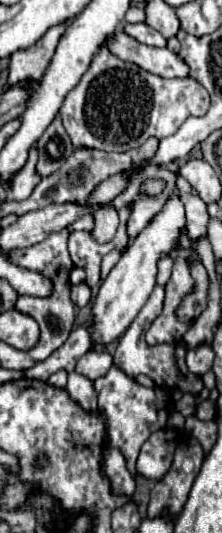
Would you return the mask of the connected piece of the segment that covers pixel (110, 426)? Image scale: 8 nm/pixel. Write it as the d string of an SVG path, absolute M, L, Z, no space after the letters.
M112 367L104 377L94 381L98 391L98 407L106 419L108 445L118 447L126 459L126 467L134 473L134 459L138 459L138 451L142 443L150 437L150 433L164 427L164 419L168 415L168 401L162 389L158 387L142 387L132 377L122 373L118 367Z

